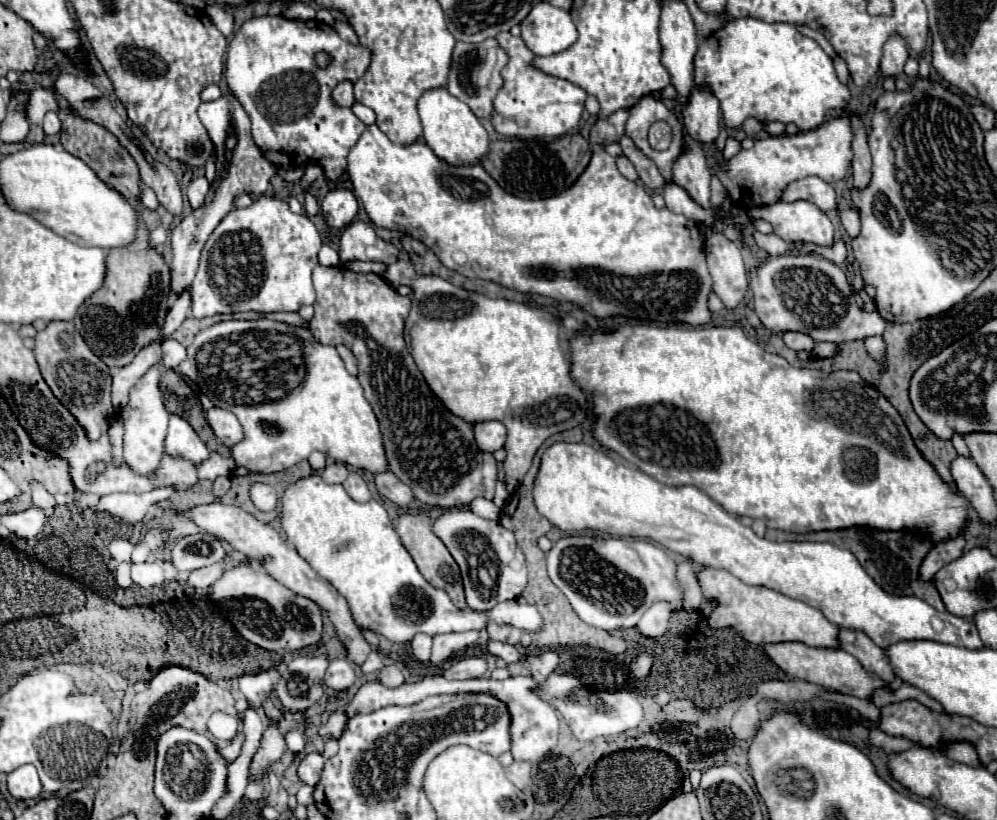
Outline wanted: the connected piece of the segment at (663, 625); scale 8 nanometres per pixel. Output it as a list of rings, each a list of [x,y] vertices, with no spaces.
[[[657,601],[655,605],[651,605],[645,615],[639,621],[639,631],[645,637],[661,637],[667,631],[669,625],[669,617],[671,617],[671,607],[665,601]]]

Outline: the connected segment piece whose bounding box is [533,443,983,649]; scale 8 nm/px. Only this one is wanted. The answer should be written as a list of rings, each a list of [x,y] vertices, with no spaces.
[[[555,443],[551,445],[539,467],[539,475],[535,479],[535,507],[543,517],[547,517],[555,527],[559,527],[565,533],[585,531],[585,529],[605,529],[613,537],[621,535],[633,535],[633,537],[647,537],[651,541],[661,543],[663,547],[691,559],[697,565],[709,565],[715,569],[727,569],[735,577],[739,577],[747,585],[763,585],[773,591],[779,591],[787,597],[799,599],[815,609],[819,609],[831,623],[847,629],[859,629],[865,631],[875,645],[887,647],[897,641],[905,639],[931,639],[939,643],[949,643],[957,647],[967,649],[981,649],[981,637],[977,633],[977,627],[971,619],[961,619],[957,615],[949,615],[935,611],[931,605],[917,597],[893,597],[887,595],[873,579],[865,573],[865,569],[859,565],[857,557],[831,543],[773,543],[765,537],[757,537],[751,527],[741,525],[737,517],[727,513],[719,503],[715,503],[709,495],[695,487],[667,487],[659,483],[657,479],[649,477],[647,473],[623,465],[621,461],[613,461],[613,457],[605,455],[603,451],[593,449],[585,443]]]

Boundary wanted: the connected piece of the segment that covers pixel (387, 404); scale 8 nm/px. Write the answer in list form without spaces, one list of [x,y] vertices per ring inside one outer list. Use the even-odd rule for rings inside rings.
[[[317,265],[313,271],[313,285],[317,291],[317,301],[313,305],[315,315],[309,323],[309,329],[319,343],[323,345],[343,343],[357,357],[359,361],[357,377],[365,389],[365,397],[373,405],[373,411],[379,419],[389,469],[413,489],[419,501],[429,505],[439,505],[449,509],[455,505],[457,507],[469,505],[475,497],[493,499],[499,467],[493,453],[481,451],[475,445],[473,423],[467,423],[461,417],[453,415],[437,397],[433,397],[433,391],[425,383],[419,369],[417,369],[417,383],[415,383],[415,361],[403,337],[405,319],[411,307],[411,297],[401,297],[393,287],[389,287],[389,283],[385,283],[381,275],[353,273],[343,265],[335,265],[335,267]]]

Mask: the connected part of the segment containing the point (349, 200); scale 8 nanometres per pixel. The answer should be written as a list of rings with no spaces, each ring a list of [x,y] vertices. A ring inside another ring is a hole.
[[[333,189],[321,203],[323,221],[329,229],[343,229],[355,219],[359,205],[355,195],[348,189]]]

